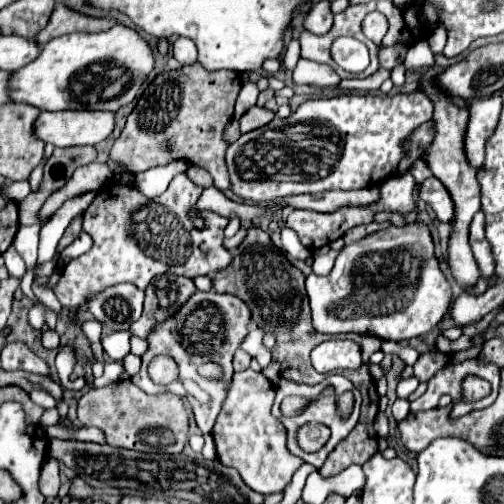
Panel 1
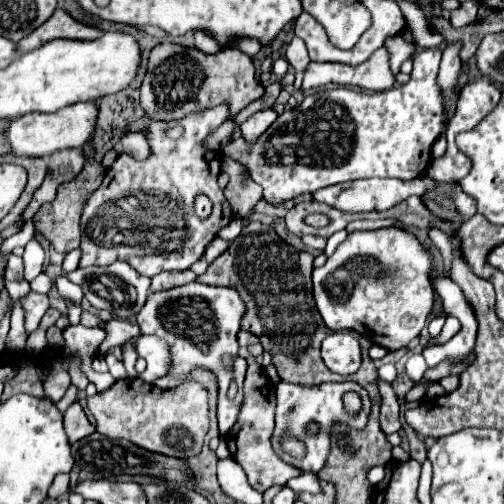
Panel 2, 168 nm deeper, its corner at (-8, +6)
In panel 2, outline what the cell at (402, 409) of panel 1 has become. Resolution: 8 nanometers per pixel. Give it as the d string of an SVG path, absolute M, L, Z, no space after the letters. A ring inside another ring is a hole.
M414 354L414 356L408 358L408 362L406 362L406 372L408 372L408 376L410 376L414 382L420 382L426 370L428 370L428 364L424 362L422 354Z

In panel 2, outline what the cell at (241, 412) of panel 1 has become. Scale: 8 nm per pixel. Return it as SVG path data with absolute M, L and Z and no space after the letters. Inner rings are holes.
M244 352L242 356L248 362L248 372L246 372L246 380L244 380L244 406L240 410L236 424L232 426L232 430L226 436L226 444L228 444L232 458L244 468L250 486L258 492L264 492L274 484L284 486L290 478L300 476L300 470L296 470L290 464L284 464L274 454L272 444L270 444L270 436L272 436L272 430L274 430L274 406L276 406L274 386L266 378L264 368L256 362L256 358L250 352Z

